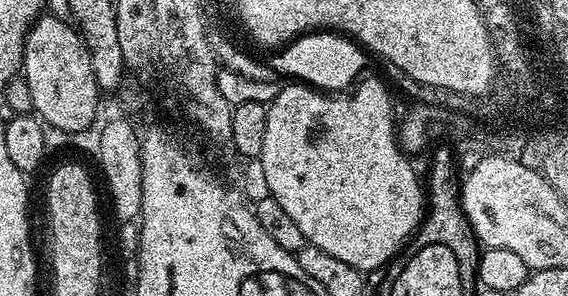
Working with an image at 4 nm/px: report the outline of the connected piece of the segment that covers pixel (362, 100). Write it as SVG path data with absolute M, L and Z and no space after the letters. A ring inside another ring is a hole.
M376 77L363 81L361 80L351 91L344 91L339 95L309 87L304 83L288 83L290 84L288 86L285 84L279 95L268 105L266 139L262 143L259 161L262 163L263 170L266 171L271 196L280 204L282 211L286 211L286 215L290 215L290 219L298 223L307 244L326 251L326 255L334 255L334 259L342 259L342 263L350 263L350 267L355 269L361 271L379 269L380 271L404 248L409 238L420 228L421 220L426 212L426 193L422 188L421 178L419 181L415 171L412 170L411 163L413 162L405 156L397 141L398 125L392 116L393 94L388 94L387 87Z

